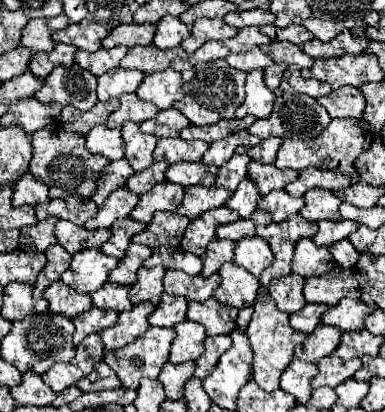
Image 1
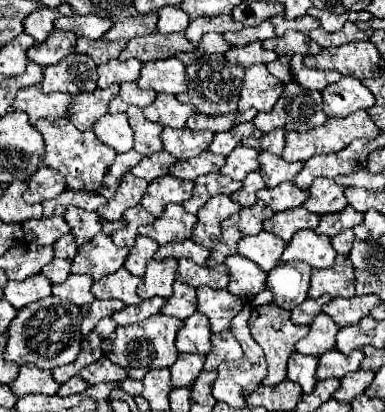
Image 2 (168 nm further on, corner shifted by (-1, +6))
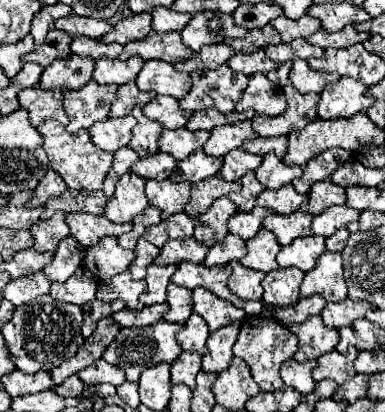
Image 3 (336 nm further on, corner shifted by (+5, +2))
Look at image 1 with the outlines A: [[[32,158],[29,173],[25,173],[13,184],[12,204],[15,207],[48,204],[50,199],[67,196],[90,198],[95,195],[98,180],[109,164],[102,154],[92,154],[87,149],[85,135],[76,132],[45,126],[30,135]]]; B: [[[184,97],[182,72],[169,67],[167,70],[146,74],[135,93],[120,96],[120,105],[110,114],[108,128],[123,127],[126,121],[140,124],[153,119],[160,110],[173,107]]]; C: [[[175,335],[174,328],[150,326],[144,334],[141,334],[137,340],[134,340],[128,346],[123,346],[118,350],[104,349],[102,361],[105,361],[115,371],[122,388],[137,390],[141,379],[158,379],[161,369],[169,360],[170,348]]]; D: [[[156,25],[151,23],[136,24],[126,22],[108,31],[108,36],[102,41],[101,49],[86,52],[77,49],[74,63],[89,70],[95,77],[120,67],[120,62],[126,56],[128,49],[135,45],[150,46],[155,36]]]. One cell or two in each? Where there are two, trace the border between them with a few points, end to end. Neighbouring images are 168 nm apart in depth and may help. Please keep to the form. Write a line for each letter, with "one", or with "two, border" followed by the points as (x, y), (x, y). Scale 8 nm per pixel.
A: two, border (29, 173), (40, 179), (48, 187), (50, 198)
B: two, border (133, 93), (141, 99), (151, 102), (158, 109)
C: one
D: two, border (101, 47), (110, 48), (114, 45), (124, 45), (127, 49)

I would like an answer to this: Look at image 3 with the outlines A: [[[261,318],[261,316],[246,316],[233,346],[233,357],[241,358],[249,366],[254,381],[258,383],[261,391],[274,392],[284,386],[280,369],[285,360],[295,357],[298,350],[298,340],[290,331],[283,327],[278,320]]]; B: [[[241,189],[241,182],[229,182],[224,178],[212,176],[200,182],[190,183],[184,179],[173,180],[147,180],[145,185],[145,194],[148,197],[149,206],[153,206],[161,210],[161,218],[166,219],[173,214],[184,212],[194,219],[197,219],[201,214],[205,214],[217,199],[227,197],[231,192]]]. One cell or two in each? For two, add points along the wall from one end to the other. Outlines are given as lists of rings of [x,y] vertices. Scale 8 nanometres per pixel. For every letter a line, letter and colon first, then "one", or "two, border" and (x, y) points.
A: one
B: two, border (191, 183), (190, 196), (183, 207), (184, 211)

